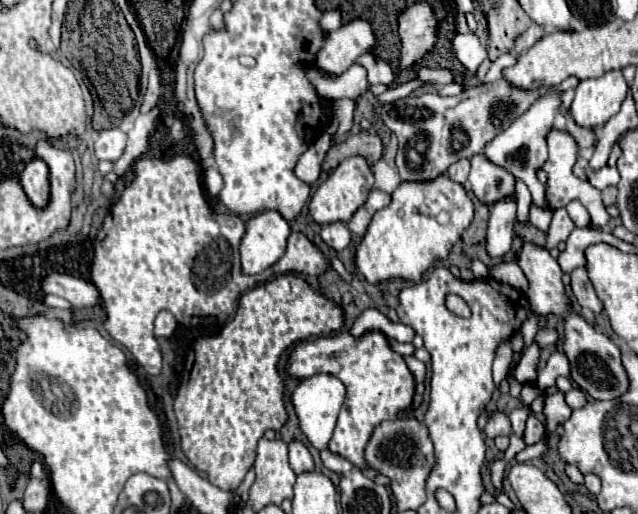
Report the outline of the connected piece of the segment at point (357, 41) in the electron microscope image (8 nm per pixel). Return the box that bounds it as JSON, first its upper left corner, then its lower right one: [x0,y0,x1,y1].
[316,20,372,76]

